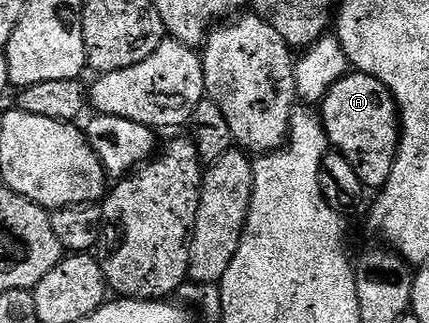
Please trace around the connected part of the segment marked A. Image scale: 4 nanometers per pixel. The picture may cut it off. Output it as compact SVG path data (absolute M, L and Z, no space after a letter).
M348 73L329 89L321 104L321 118L328 144L353 165L364 188L383 188L393 173L401 134L399 107L388 87L372 75Z

